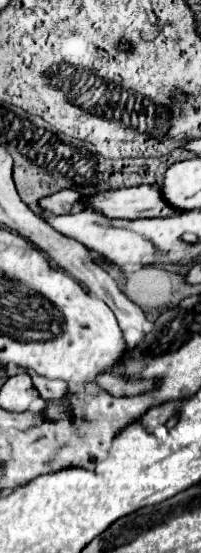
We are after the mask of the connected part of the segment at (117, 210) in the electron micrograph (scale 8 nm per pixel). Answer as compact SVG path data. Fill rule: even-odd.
M135 186L135 188L117 188L97 192L81 200L91 210L107 216L107 218L159 218L173 216L173 208L161 202L159 186Z

